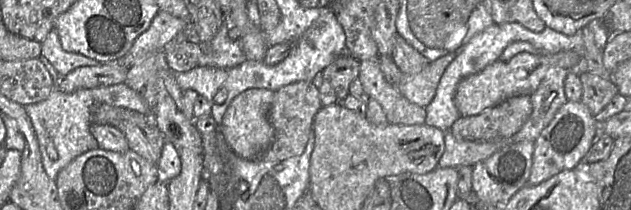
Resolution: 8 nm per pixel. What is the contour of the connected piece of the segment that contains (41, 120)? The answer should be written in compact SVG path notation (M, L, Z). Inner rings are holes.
M55 89L44 101L25 106L38 141L42 165L50 179L55 180L59 172L77 156L92 149L100 149L89 131L93 104L91 89L80 89L72 93Z

